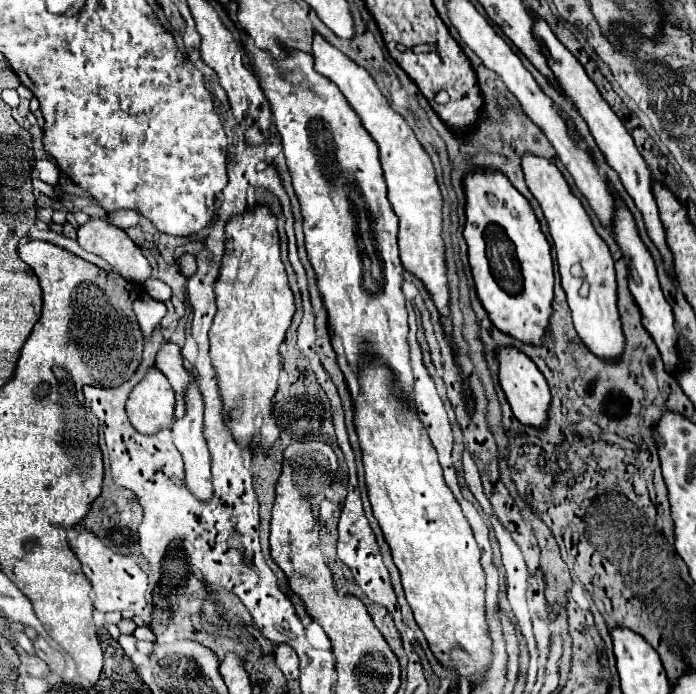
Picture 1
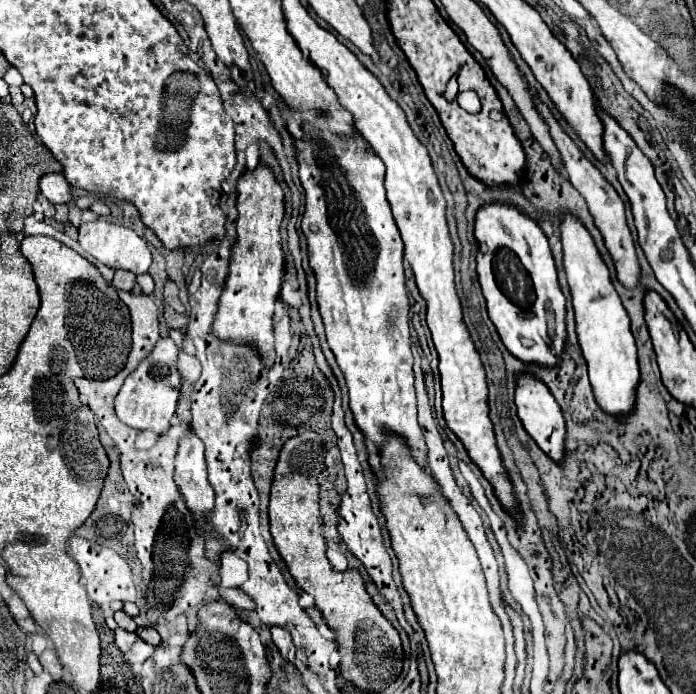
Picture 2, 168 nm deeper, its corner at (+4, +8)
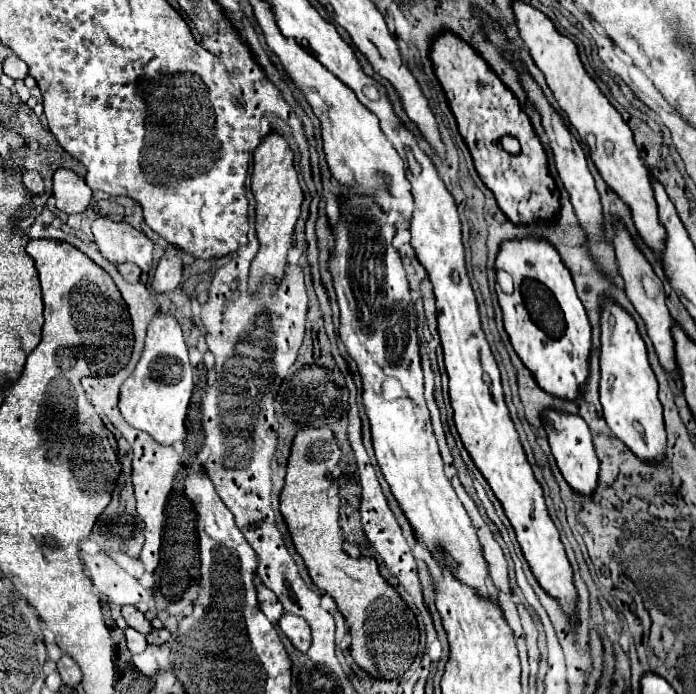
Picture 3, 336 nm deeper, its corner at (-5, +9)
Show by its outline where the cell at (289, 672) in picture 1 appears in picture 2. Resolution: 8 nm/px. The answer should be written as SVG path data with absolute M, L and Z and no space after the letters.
M272 626L270 632L272 632L272 640L274 640L274 644L278 646L280 654L282 654L288 662L294 662L294 652L296 652L296 648L294 648L294 642L292 642L290 632L284 630L284 628L280 628L280 626Z

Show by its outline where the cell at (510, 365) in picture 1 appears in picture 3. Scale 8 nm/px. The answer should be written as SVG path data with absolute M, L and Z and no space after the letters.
M547 409L543 413L543 427L547 431L549 437L549 445L553 451L553 457L557 461L557 467L561 469L565 481L573 487L573 491L577 493L593 493L597 487L597 473L599 473L599 459L593 451L593 443L591 443L591 431L587 427L587 423L575 415L575 413L567 413L561 409Z

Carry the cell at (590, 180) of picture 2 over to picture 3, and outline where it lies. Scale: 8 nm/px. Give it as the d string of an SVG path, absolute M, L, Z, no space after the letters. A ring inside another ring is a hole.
M613 219L615 225L615 237L613 237L613 249L615 249L615 257L617 257L617 267L619 267L619 275L625 281L625 293L631 299L635 311L641 315L641 319L647 325L647 333L655 345L655 351L659 355L659 363L663 365L663 369L667 373L671 373L677 383L679 383L679 373L675 367L675 357L673 357L673 337L671 337L671 325L673 319L667 311L665 305L665 293L663 293L663 283L661 279L655 275L651 263L647 261L647 257L641 253L641 249L637 247L637 243L633 241L631 233L625 229L625 225L619 219ZM651 285L651 287L649 287Z

